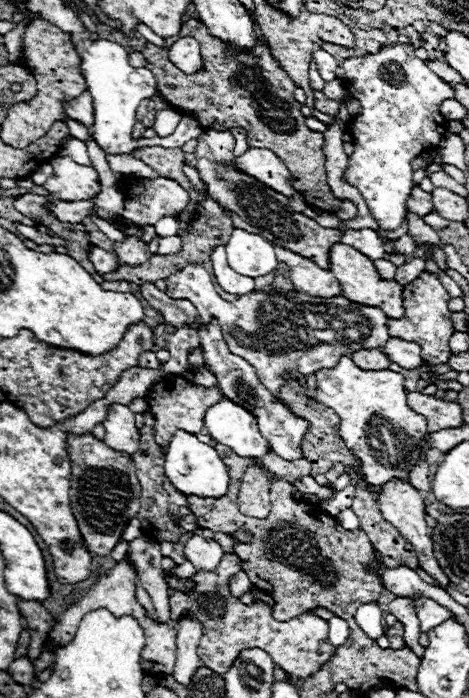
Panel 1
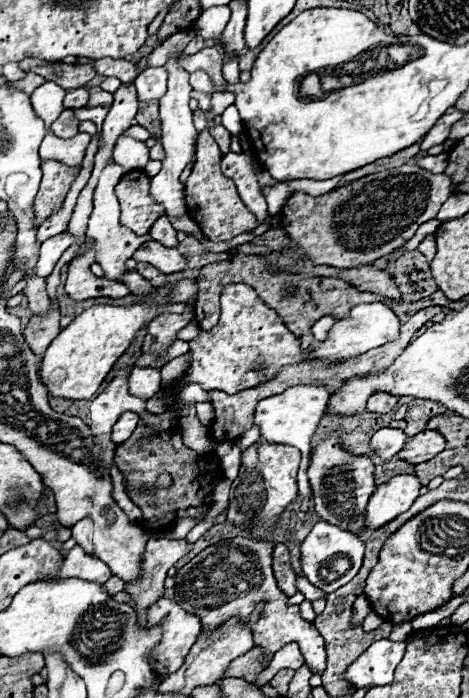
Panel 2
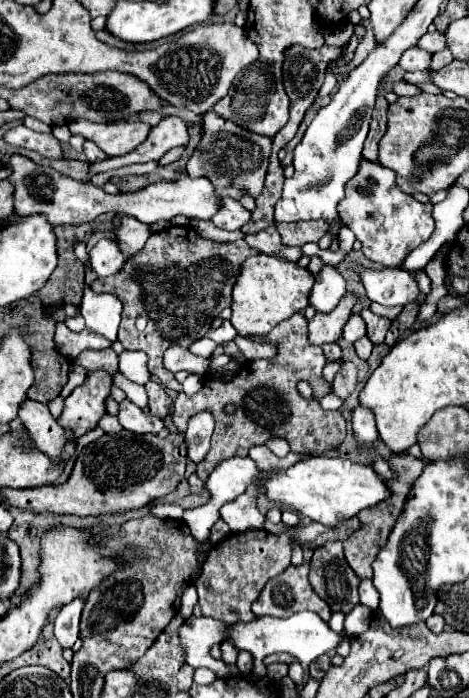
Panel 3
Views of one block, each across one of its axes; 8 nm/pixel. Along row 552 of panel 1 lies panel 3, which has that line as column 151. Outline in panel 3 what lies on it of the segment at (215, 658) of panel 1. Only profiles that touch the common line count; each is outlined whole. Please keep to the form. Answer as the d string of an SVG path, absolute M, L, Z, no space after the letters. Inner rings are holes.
M122 216L122 224L118 228L118 240L120 240L120 250L126 258L134 256L136 252L140 252L146 244L146 240L150 238L152 230L148 224L140 224L136 218L132 216Z

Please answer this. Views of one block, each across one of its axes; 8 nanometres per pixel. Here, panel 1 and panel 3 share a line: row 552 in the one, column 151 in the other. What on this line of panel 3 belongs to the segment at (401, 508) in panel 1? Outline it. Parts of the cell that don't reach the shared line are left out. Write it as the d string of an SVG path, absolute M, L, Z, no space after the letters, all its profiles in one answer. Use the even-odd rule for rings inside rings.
M124 400L124 402L120 404L118 420L120 420L122 428L126 428L126 430L130 430L130 432L134 432L134 434L146 434L146 432L158 434L158 432L164 428L164 424L162 424L160 418L142 412L142 410L140 410L136 404L132 404L130 400Z

